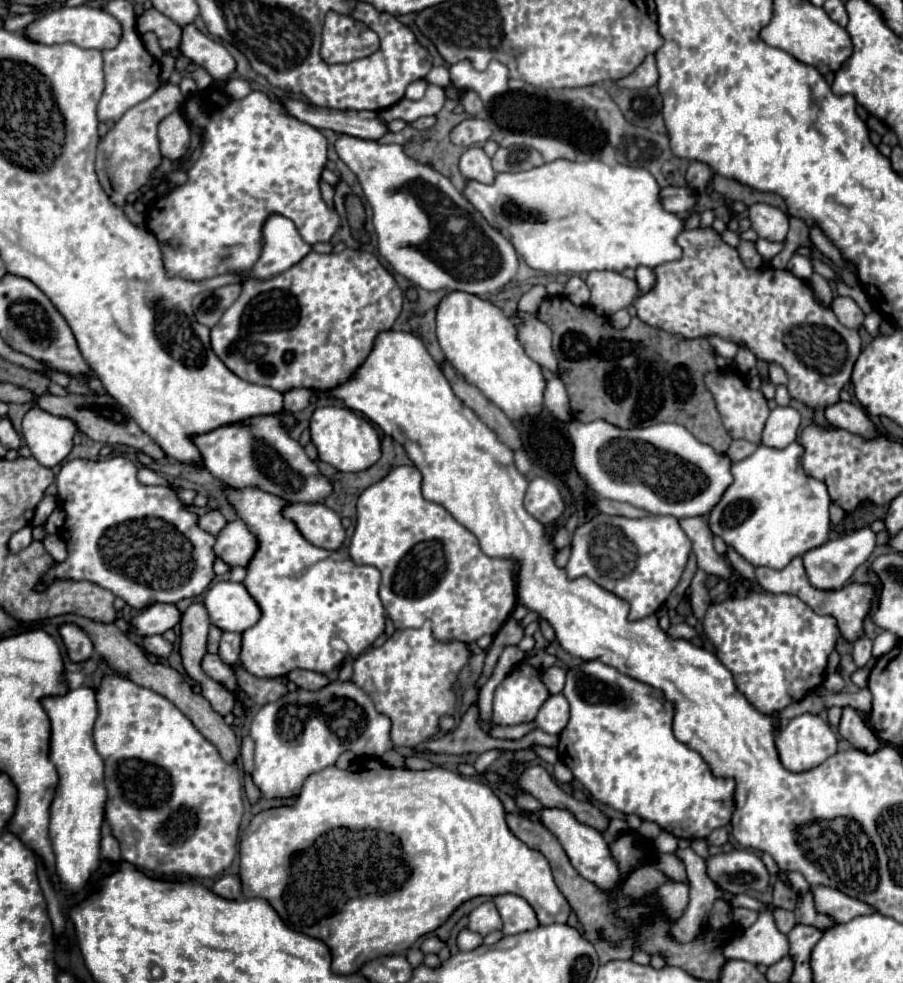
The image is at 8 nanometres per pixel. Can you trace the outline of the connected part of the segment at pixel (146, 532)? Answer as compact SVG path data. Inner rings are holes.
M125 457L111 459L73 459L67 461L57 475L57 501L65 511L65 525L61 539L67 545L67 559L53 563L51 569L35 585L35 591L47 589L57 579L91 581L99 587L113 591L127 605L145 609L153 603L177 603L185 597L201 595L213 581L213 543L211 533L199 529L197 515L185 511L175 491L167 485L147 487L137 481L137 465Z

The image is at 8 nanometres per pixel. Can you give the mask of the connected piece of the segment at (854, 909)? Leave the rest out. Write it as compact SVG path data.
M825 885L811 887L809 893L813 895L815 911L831 917L837 925L847 923L847 921L851 921L853 917L859 917L859 915L877 913L875 907L871 907L871 905L859 901L859 899L847 897L845 893L841 893L837 889L831 889L831 887L825 887Z

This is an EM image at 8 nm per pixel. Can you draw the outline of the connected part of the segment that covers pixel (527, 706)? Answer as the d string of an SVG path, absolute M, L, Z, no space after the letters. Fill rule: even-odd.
M521 661L495 689L493 723L519 725L537 717L537 711L547 701L549 691L541 681L541 671L527 661Z

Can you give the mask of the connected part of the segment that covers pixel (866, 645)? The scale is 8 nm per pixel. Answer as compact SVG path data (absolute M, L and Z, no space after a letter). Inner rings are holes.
M865 635L853 643L853 659L857 667L865 667L865 663L871 659L871 647L873 647L873 641Z

